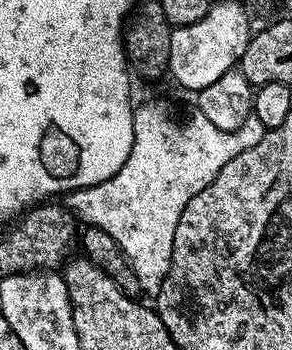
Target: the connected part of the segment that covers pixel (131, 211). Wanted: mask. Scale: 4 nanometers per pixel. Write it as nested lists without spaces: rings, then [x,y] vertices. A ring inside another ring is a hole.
[[[135,105],[134,143],[124,168],[116,176],[95,186],[72,190],[64,198],[66,209],[79,223],[100,228],[116,240],[146,296],[156,296],[164,276],[168,276],[176,224],[188,200],[208,189],[228,160],[252,148],[263,135],[258,128],[221,130],[202,114],[195,113],[193,117],[181,126],[162,106]]]

